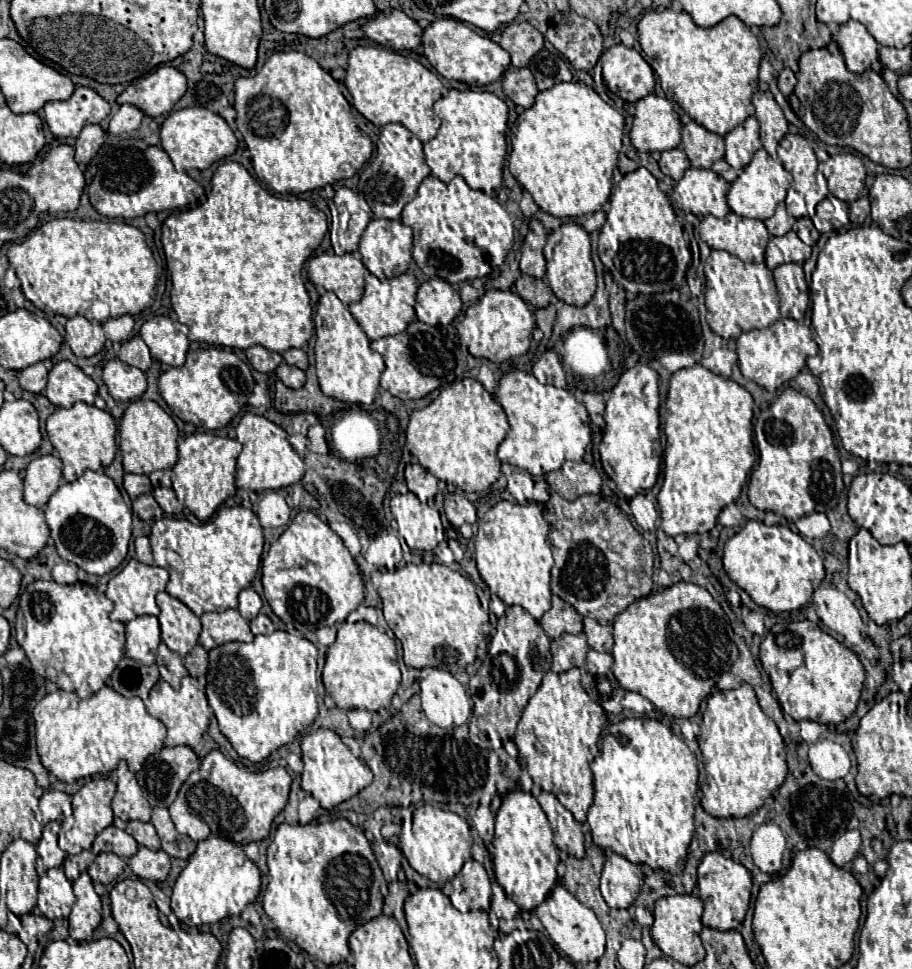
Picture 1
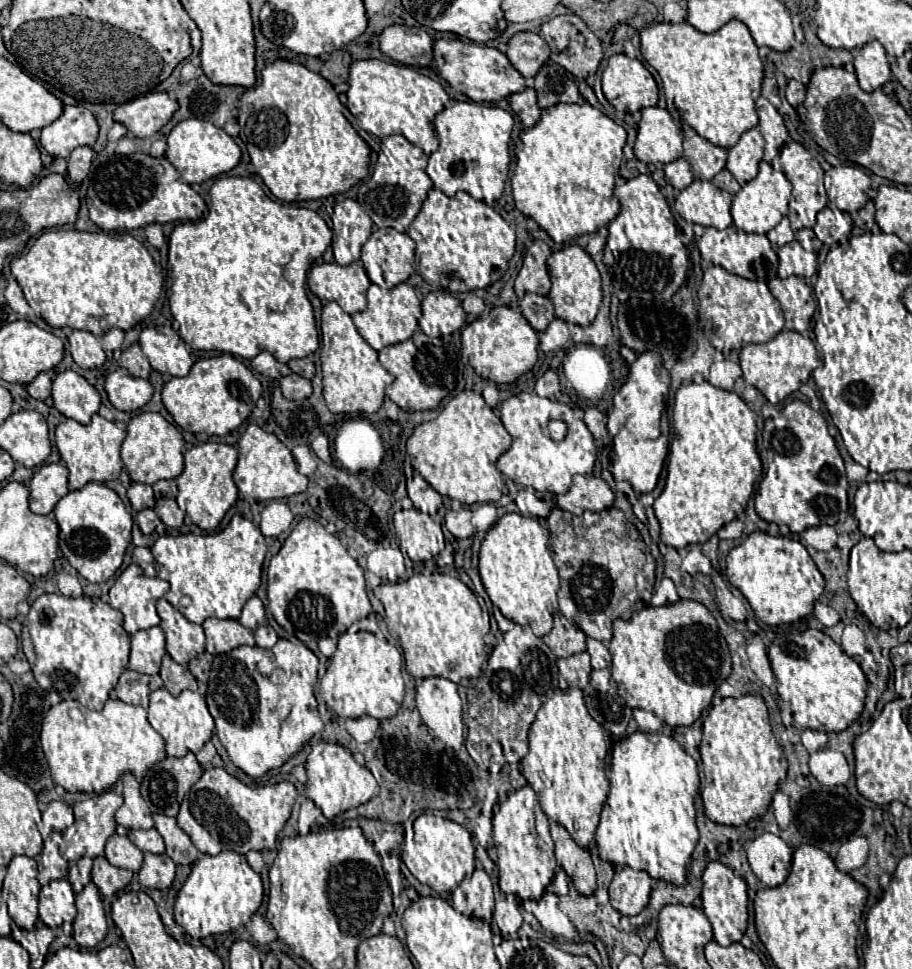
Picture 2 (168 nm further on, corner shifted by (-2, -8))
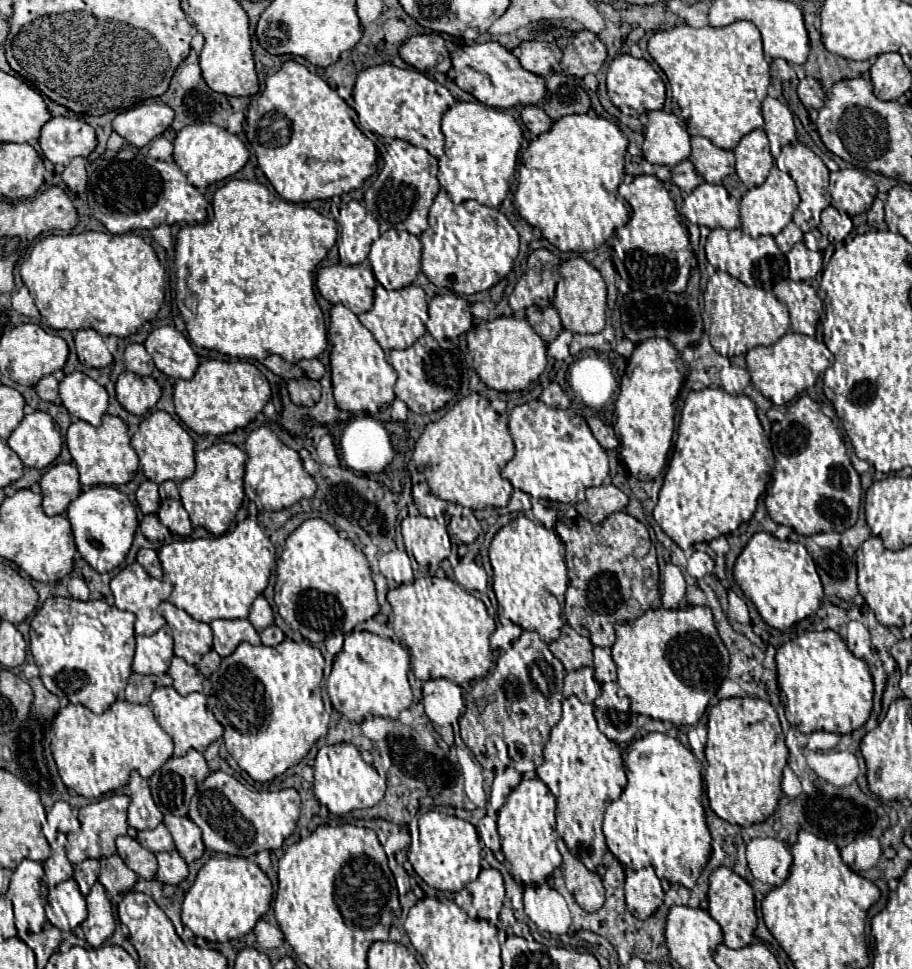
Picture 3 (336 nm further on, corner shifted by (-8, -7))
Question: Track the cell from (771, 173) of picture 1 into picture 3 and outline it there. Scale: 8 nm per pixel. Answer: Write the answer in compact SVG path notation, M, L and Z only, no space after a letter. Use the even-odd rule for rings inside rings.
M776 165L770 169L770 175L766 181L758 187L752 187L742 199L740 199L740 219L742 219L742 231L750 237L758 235L776 235L780 233L790 221L792 213L798 207L800 197L796 191L796 183L788 173L782 173Z

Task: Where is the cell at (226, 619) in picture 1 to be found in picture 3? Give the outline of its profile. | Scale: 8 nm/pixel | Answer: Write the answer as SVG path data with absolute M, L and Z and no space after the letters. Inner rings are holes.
M214 619L210 627L214 631L214 651L220 657L228 657L244 641L260 645L260 635L248 619Z

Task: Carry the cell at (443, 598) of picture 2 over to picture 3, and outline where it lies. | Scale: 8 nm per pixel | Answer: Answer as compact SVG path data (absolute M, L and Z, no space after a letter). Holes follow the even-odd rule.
M422 577L388 591L394 613L394 633L410 651L414 675L420 681L444 677L458 685L480 679L490 669L490 635L496 628L482 599L456 581L444 577Z

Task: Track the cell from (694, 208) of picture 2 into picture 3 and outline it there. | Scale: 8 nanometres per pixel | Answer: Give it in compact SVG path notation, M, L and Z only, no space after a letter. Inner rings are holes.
M702 183L684 199L682 215L690 223L730 231L740 227L740 201L718 183Z

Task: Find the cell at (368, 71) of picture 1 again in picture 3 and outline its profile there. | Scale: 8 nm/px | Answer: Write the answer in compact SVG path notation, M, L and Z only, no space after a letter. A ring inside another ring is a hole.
M376 65L370 69L364 69L356 77L356 87L354 87L354 111L358 113L360 127L372 133L378 133L382 137L398 137L404 139L416 147L424 147L430 155L442 157L444 155L444 135L440 131L440 119L446 109L454 105L454 97L450 91L440 85L434 79L428 79L424 73L416 69L400 69L394 65Z

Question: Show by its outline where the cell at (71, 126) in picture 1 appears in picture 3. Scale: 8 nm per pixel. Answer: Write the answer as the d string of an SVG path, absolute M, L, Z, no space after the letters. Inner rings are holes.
M52 117L40 135L40 147L54 165L68 165L74 157L88 157L96 147L96 131L84 117Z

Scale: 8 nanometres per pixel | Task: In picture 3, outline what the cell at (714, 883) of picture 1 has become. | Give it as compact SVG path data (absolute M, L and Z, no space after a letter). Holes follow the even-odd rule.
M718 867L710 875L708 901L710 901L710 907L708 907L710 917L722 927L724 945L728 945L730 949L742 949L744 945L748 945L756 929L756 907L754 907L752 887L732 869Z

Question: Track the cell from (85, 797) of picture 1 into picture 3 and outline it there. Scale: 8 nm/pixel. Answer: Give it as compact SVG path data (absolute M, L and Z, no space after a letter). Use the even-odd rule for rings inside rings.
M118 793L118 795L102 797L102 799L94 801L94 803L88 803L88 805L78 809L80 830L67 835L68 842L71 843L67 857L72 864L80 863L88 858L100 860L116 853L114 841L116 841L118 835L124 835L126 829L128 829L128 823L126 823L128 803L130 803L130 797L124 795L124 793Z

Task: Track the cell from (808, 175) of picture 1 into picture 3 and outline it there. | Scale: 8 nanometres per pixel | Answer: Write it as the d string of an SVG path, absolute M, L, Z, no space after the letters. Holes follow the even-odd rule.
M794 143L787 145L782 149L782 157L786 159L786 171L798 187L800 203L793 215L793 221L800 227L803 233L807 233L816 229L820 225L820 217L822 211L831 204L831 195L828 193L830 171L826 169L826 165L822 163L822 159L818 155L814 155L806 145L802 143Z

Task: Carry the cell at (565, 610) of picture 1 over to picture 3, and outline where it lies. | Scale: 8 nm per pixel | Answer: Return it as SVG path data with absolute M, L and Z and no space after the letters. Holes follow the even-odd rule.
M570 625L562 627L560 637L550 643L550 651L562 661L566 671L592 665L592 643L590 639L578 635Z

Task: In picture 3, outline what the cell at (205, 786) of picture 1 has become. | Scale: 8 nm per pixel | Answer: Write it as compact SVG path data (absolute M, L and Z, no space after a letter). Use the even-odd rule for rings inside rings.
M212 771L198 785L190 803L188 817L202 829L206 849L224 855L250 857L264 849L276 851L294 831L300 813L300 795L296 789L250 791L224 771Z

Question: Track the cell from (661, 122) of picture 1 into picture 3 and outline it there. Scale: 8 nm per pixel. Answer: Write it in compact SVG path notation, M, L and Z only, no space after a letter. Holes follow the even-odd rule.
M662 109L648 111L648 125L644 129L644 157L650 163L674 167L690 155L690 135L686 123L674 113Z

